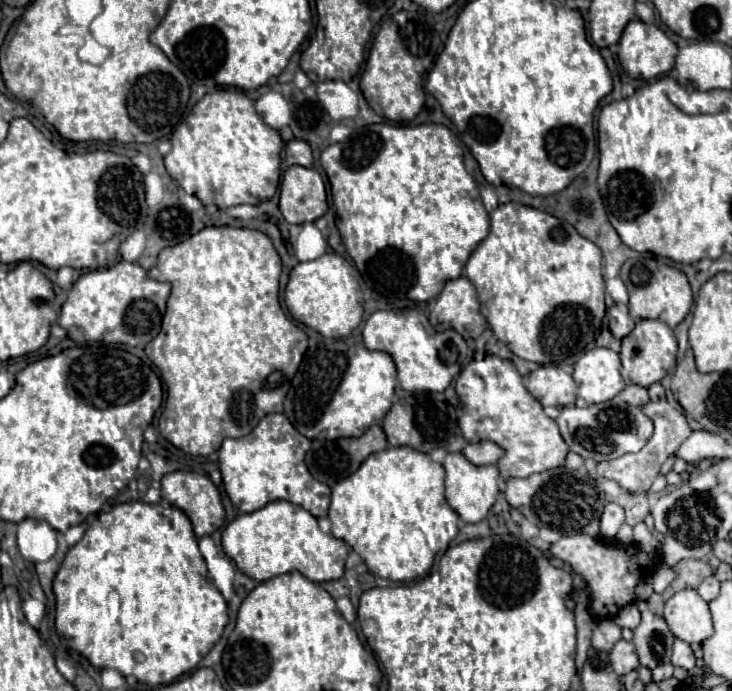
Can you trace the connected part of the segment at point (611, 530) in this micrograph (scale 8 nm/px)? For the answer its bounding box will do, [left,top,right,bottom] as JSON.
[600,502,624,536]

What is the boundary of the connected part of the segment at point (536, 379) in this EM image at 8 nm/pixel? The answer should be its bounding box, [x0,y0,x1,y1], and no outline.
[526,364,578,406]

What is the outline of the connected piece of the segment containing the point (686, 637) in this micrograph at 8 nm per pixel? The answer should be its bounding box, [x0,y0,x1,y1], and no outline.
[664,590,712,644]

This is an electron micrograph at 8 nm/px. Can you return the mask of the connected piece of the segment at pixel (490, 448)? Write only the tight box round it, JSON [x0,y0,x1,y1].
[462,442,502,466]

